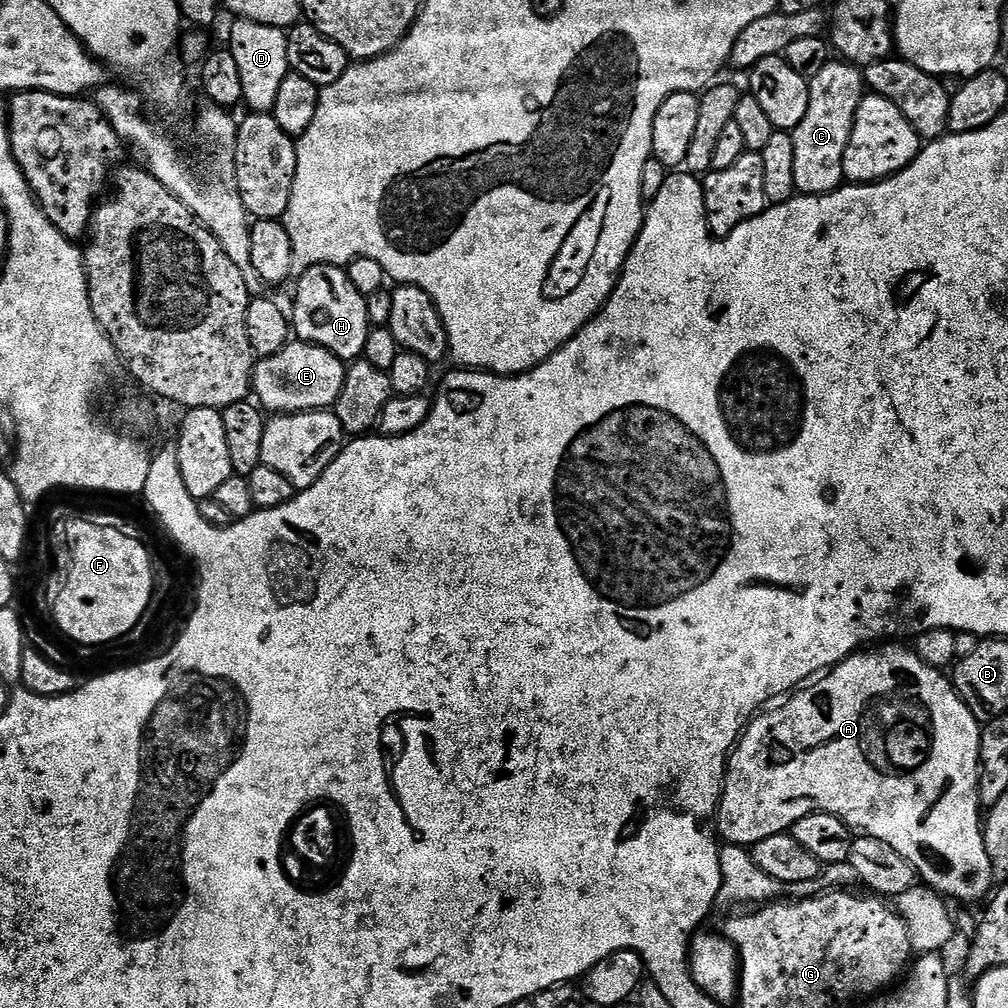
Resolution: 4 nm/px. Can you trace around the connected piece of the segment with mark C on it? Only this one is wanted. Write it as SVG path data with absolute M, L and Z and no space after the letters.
M829 59L828 64L822 66L822 71L814 74L814 78L808 81L808 93L810 106L806 106L806 118L802 118L802 122L798 122L798 126L791 131L794 142L794 182L799 195L825 196L845 183L844 155L850 142L850 134L854 130L858 106L866 95L864 73L857 65L849 64L843 59Z

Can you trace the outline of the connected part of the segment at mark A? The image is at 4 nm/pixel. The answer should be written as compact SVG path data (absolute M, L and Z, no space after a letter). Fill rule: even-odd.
M888 642L871 650L853 652L815 682L789 695L785 708L780 708L777 712L765 711L749 723L743 735L741 752L736 752L734 767L729 770L728 777L724 779L724 788L720 791L720 806L714 817L715 827L727 843L751 846L762 842L762 838L788 832L793 824L806 818L811 812L834 814L846 827L851 828L856 836L869 836L878 842L886 842L886 846L890 846L901 858L910 862L910 866L914 866L917 877L927 887L933 888L949 901L965 900L968 904L975 900L983 901L993 891L994 873L984 845L982 809L978 794L981 721L956 693L955 684L941 669L926 666L926 662L922 662L922 658L918 658L911 647L899 648L896 644L899 643Z

